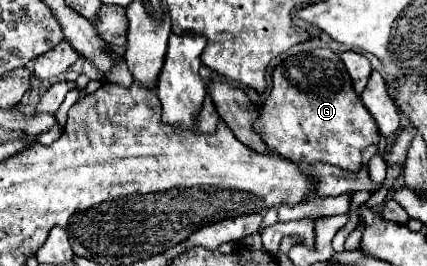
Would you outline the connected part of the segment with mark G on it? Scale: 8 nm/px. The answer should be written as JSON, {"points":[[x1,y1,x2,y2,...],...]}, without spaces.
{"points":[[315,49,315,51,309,51,309,53,295,53,295,55,289,55,287,59,283,59,279,65,275,65,273,69,273,89,269,93,269,97,265,99,265,103,261,105,261,111,259,111,259,117,257,121,253,123,255,131,261,135,261,139,267,143,267,147,275,153,279,153,281,157,285,159,293,159,295,163,329,163,329,165,337,165,341,167,343,171,359,171,361,169,361,153,367,145,377,145,379,143,379,135,377,135,377,123,369,111,365,111,359,95,353,91,353,85,351,85,351,79,349,79,349,73,345,69,345,65,341,63,341,59,331,51,331,49]]}

